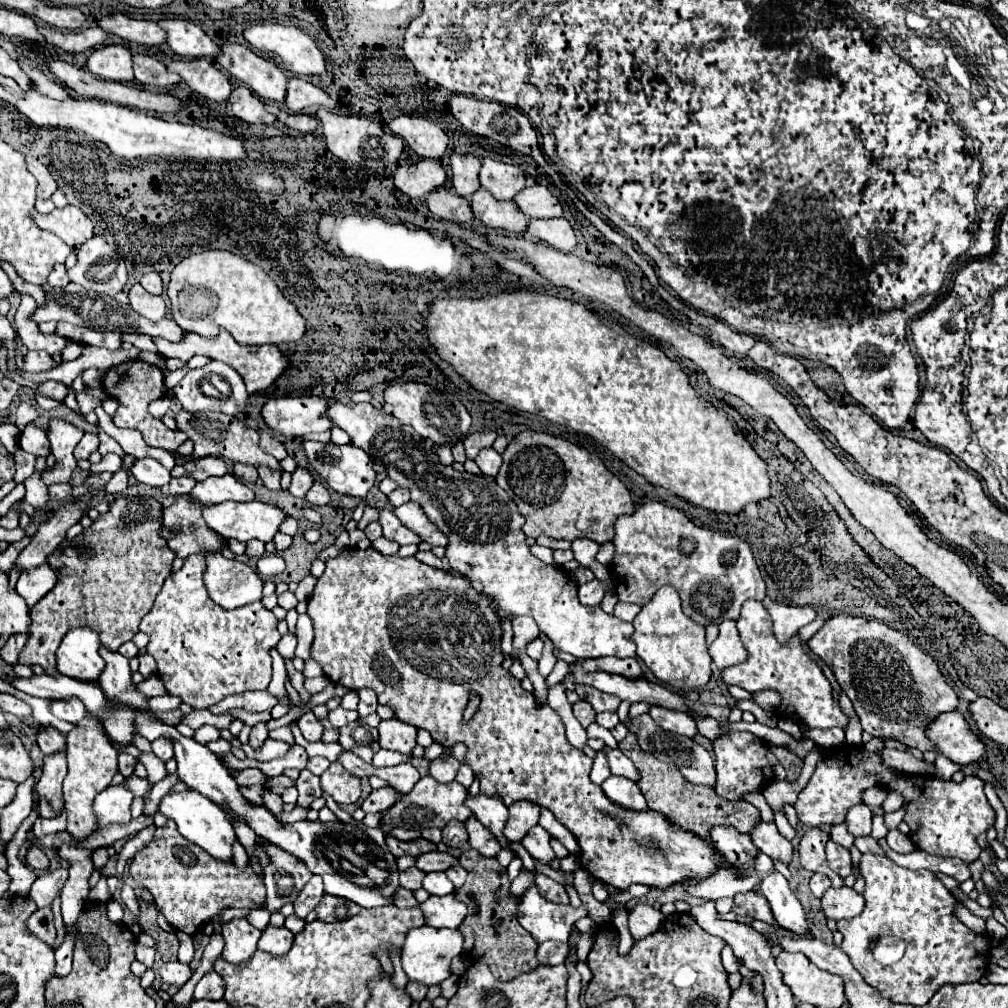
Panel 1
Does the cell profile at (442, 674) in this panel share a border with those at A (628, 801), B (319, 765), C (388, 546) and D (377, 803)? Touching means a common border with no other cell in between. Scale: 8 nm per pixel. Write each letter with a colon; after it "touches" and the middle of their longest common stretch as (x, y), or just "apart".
A: touches (620, 805)
B: apart
C: touches (381, 553)
D: apart

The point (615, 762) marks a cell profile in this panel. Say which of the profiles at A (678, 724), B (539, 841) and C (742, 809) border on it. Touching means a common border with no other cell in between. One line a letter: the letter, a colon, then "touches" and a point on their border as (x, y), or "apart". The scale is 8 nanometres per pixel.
A: apart
B: apart
C: touches (631, 761)

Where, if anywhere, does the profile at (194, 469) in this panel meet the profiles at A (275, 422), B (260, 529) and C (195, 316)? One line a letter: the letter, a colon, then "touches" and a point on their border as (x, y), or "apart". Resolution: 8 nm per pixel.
A: apart
B: apart
C: apart

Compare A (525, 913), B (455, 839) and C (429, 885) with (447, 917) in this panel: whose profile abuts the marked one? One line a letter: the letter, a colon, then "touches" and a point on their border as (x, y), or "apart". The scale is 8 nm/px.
A: apart
B: apart
C: touches (441, 895)

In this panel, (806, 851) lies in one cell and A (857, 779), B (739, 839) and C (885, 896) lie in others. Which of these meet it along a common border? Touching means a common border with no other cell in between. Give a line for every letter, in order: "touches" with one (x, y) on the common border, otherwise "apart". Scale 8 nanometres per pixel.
A: touches (813, 827)
B: apart
C: apart

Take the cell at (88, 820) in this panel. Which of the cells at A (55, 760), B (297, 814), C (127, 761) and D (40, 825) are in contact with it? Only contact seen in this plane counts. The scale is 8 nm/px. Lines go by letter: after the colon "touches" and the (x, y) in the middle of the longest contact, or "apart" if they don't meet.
A: touches (63, 780)
B: apart
C: touches (117, 762)
D: touches (66, 818)

